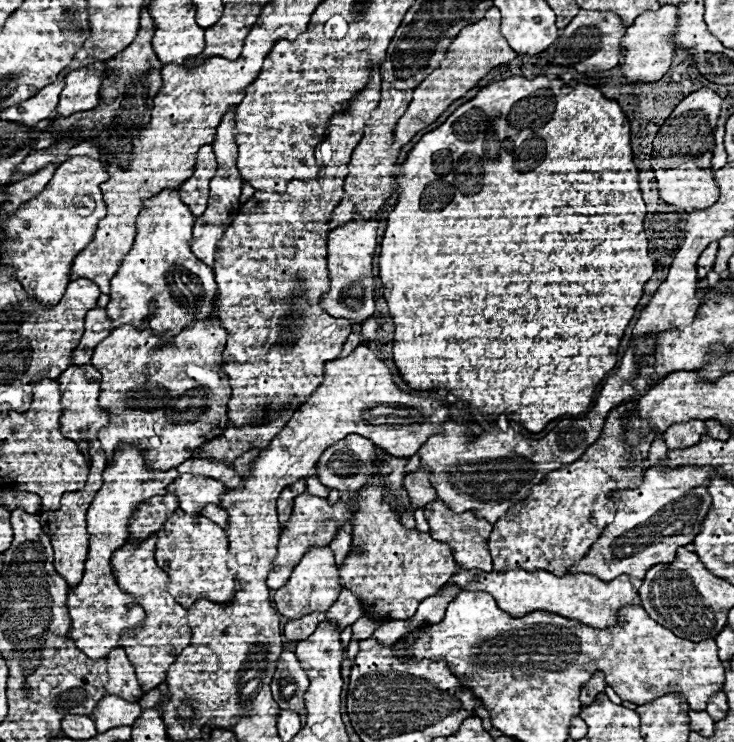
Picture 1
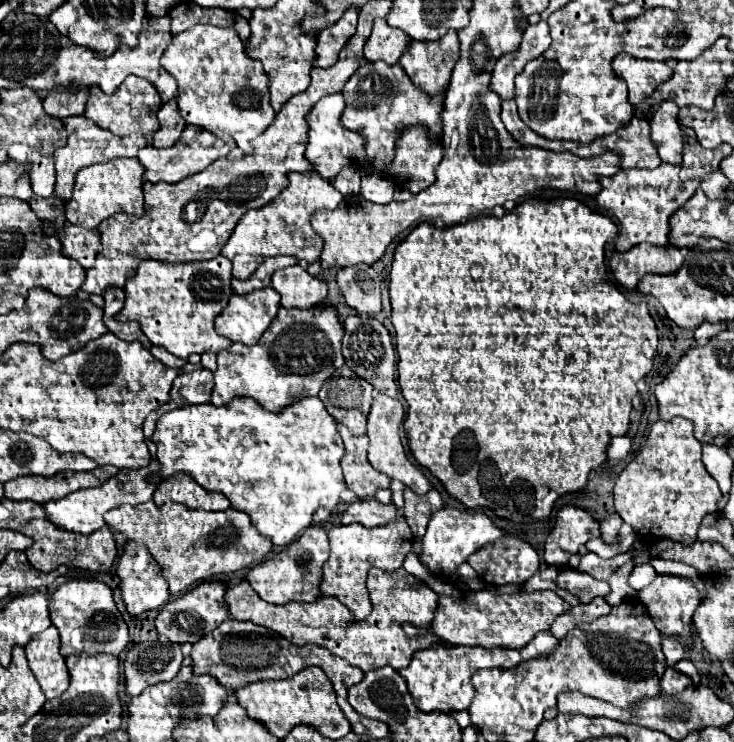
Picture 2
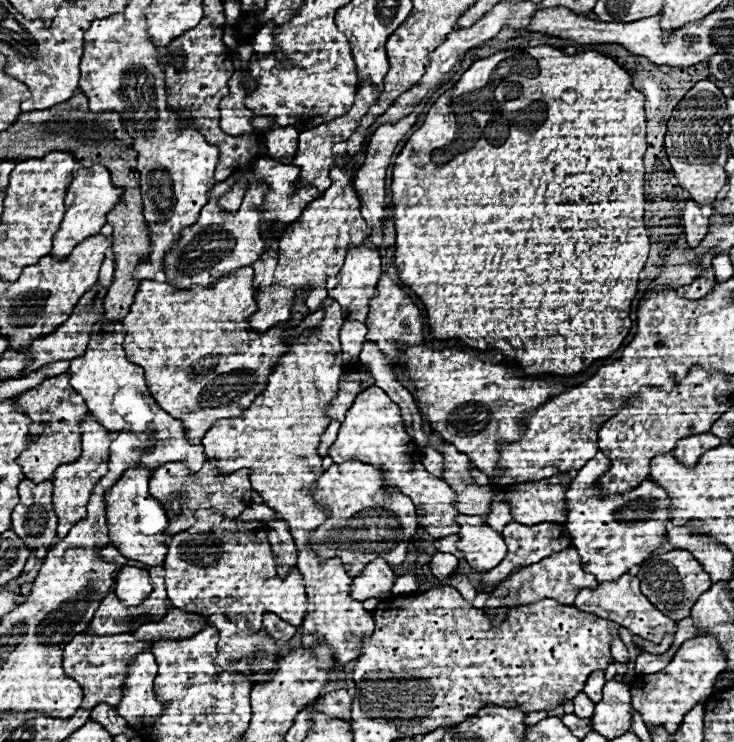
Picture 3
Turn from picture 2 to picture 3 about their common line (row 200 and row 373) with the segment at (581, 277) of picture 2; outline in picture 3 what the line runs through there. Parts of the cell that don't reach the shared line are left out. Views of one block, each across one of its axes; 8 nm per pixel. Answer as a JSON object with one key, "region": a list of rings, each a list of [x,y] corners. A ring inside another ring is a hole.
{"region":[[[536,46],[536,48],[526,48],[526,50],[502,50],[496,52],[490,58],[482,58],[478,62],[474,62],[458,80],[458,84],[454,88],[450,88],[446,94],[442,94],[434,106],[430,108],[430,112],[426,114],[424,124],[410,136],[410,140],[406,142],[406,146],[402,148],[402,152],[398,154],[396,162],[394,162],[394,178],[392,178],[392,206],[394,206],[394,226],[396,226],[396,244],[394,244],[394,264],[398,268],[398,276],[402,280],[404,286],[408,286],[422,302],[428,314],[428,328],[434,340],[438,342],[448,342],[454,340],[456,344],[460,344],[462,348],[470,348],[470,350],[492,350],[504,356],[504,360],[514,362],[516,366],[522,368],[522,374],[532,376],[532,378],[540,378],[540,374],[554,374],[554,376],[576,376],[582,370],[590,368],[596,360],[608,358],[612,356],[622,340],[628,336],[630,328],[632,328],[632,320],[628,318],[632,300],[636,296],[638,290],[638,272],[644,270],[646,262],[648,262],[648,252],[650,252],[650,242],[646,236],[646,226],[644,226],[644,209],[646,199],[644,195],[644,152],[646,152],[646,120],[644,120],[644,96],[632,88],[632,80],[626,74],[626,70],[622,70],[614,60],[598,54],[598,52],[580,52],[574,56],[568,56],[562,50],[554,50],[550,46]],[[566,90],[574,90],[576,92],[576,102],[574,104],[566,104],[562,100],[562,94]]]}

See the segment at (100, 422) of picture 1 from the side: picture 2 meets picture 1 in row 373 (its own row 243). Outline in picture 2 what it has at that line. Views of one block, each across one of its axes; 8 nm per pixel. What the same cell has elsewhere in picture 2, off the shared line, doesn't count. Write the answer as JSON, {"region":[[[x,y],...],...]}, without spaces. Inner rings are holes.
{"region":[[[68,224],[68,228],[64,228],[64,232],[58,232],[58,234],[64,244],[64,254],[74,258],[80,266],[92,268],[94,258],[100,252],[98,232]]]}

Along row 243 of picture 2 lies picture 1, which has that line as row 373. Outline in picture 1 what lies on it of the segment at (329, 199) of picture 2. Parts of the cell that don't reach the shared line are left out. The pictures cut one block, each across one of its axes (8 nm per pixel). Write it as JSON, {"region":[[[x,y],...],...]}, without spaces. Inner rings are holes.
{"region":[[[374,64],[370,68],[370,80],[366,84],[364,90],[360,90],[356,94],[354,100],[350,100],[350,104],[346,106],[344,112],[338,112],[330,118],[328,122],[328,130],[322,138],[320,144],[326,144],[326,150],[328,152],[316,152],[316,162],[320,166],[320,172],[318,172],[318,178],[313,181],[304,180],[290,180],[288,186],[286,186],[286,192],[278,194],[278,192],[264,192],[264,190],[256,190],[252,198],[248,198],[242,206],[239,207],[238,214],[234,218],[234,222],[228,226],[226,234],[224,234],[224,242],[220,242],[220,254],[216,258],[216,266],[214,266],[214,274],[216,274],[216,282],[218,282],[218,312],[220,312],[220,320],[224,324],[224,328],[228,330],[228,344],[226,344],[226,350],[224,350],[224,372],[230,376],[230,386],[232,386],[232,398],[228,402],[228,422],[230,426],[262,426],[262,424],[270,424],[280,412],[284,406],[290,406],[290,404],[304,404],[312,392],[316,392],[316,388],[322,384],[322,370],[324,370],[324,362],[336,358],[340,352],[342,352],[342,344],[346,340],[346,336],[350,334],[350,322],[348,320],[340,320],[340,318],[332,318],[332,316],[326,316],[324,310],[320,310],[318,306],[318,300],[320,300],[320,294],[326,294],[328,292],[328,270],[326,270],[326,240],[328,240],[328,218],[332,216],[332,210],[340,204],[340,200],[344,197],[343,191],[343,179],[348,174],[348,162],[350,162],[350,156],[352,156],[352,150],[358,146],[360,138],[362,138],[362,130],[364,130],[364,124],[368,120],[368,114],[372,114],[372,110],[378,106],[378,100],[380,100],[380,66]]]}

